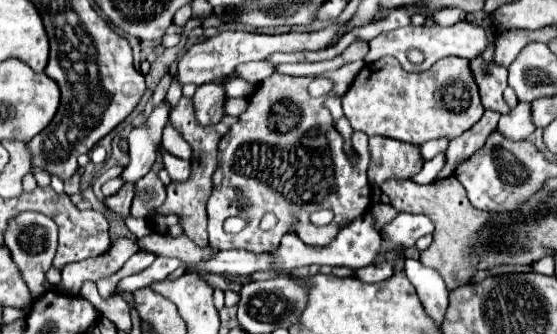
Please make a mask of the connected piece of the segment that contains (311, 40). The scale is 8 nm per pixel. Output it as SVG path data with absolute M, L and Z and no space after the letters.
M331 24L319 32L289 32L289 34L279 34L279 36L267 36L267 34L251 34L243 30L225 30L213 38L207 38L205 42L199 42L191 46L179 60L177 66L177 76L181 84L205 84L211 80L217 80L221 76L227 76L235 70L237 64L251 62L251 60L265 60L267 56L275 52L299 52L299 50L323 50L327 44L333 40L335 32L343 24Z

